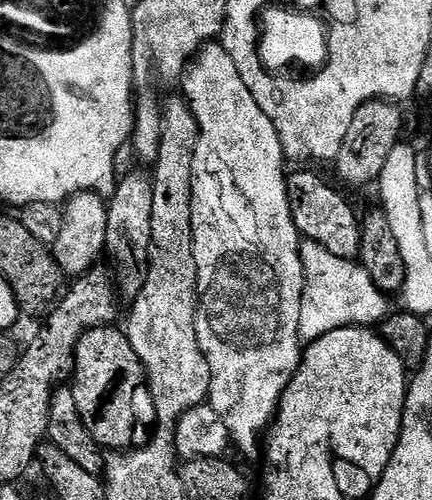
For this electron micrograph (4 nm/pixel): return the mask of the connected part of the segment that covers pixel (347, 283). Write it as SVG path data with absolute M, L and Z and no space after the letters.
M304 240L299 246L303 264L303 306L299 324L299 340L310 343L345 327L362 325L375 327L382 322L389 312L388 294L375 286L373 279L365 272L362 265L355 261L337 259L325 247Z

